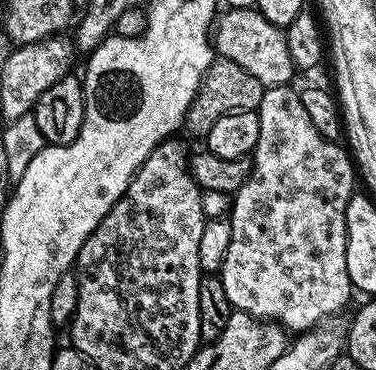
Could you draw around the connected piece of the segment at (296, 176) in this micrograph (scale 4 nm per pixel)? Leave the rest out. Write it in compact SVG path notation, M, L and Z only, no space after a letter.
M289 85L266 88L262 95L261 105L259 106L257 114L259 117L258 143L255 146L253 158L251 159L251 176L247 178L247 180L245 181L245 185L241 185L241 189L235 192L233 196L233 202L230 204L229 207L229 218L231 220L231 236L229 237L229 253L225 253L225 261L223 262L221 278L223 284L225 285L225 297L229 297L229 301L231 302L232 308L234 308L234 310L249 313L255 319L261 319L264 321L277 323L280 327L286 329L288 332L302 333L320 326L320 324L322 324L324 321L327 321L323 319L329 318L330 315L337 314L338 311L341 310L342 307L350 301L351 295L353 296L353 288L351 286L351 282L349 281L347 266L345 265L345 253L347 252L347 206L349 205L349 201L351 200L352 195L356 194L357 191L357 187L355 187L355 175L357 179L357 167L356 164L353 162L352 156L348 154L348 152L344 150L344 148L343 152L342 149L338 147L340 145L338 142L321 137L321 135L317 131L317 127L313 125L313 121L310 120L309 113L306 112L305 105L302 104L299 91L296 88L293 89L293 87Z

